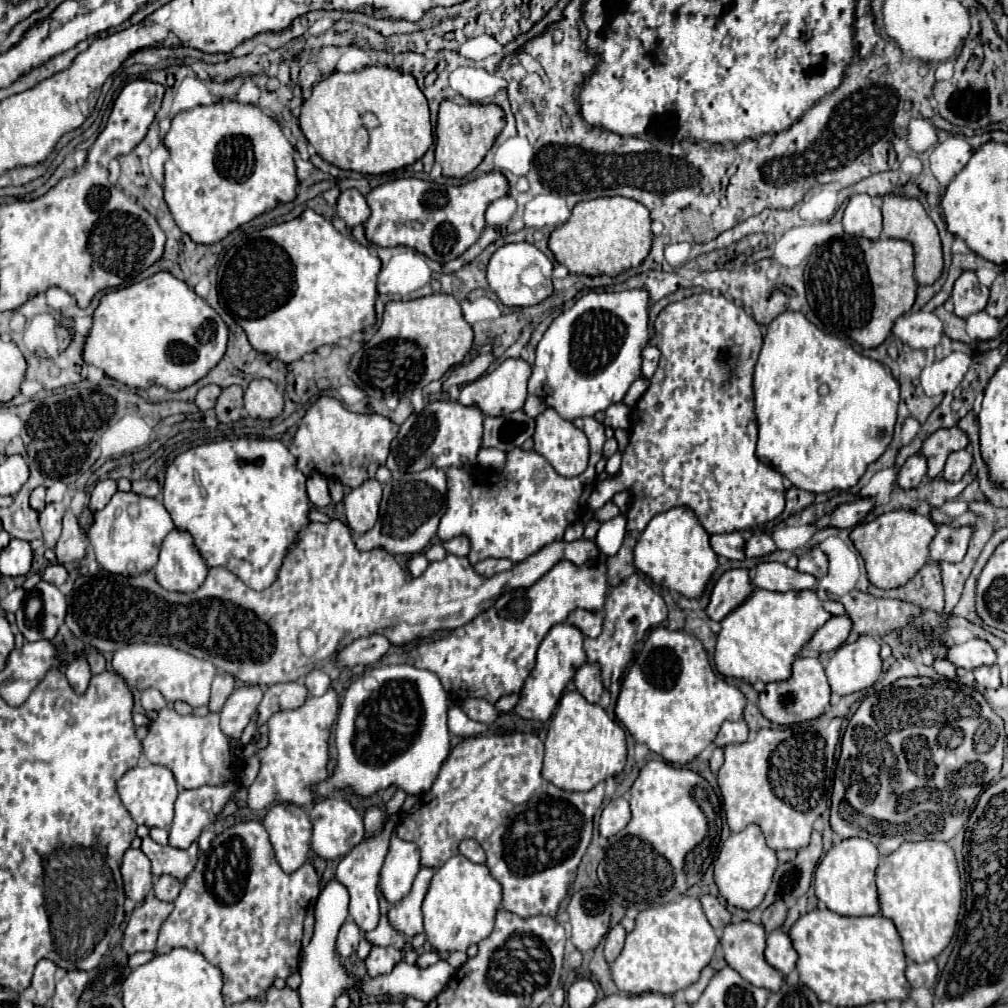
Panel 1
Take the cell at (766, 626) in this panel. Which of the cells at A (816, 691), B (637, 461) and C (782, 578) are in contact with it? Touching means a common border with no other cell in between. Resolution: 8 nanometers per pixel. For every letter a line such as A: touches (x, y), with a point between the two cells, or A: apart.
A: touches (790, 672)
B: apart
C: touches (782, 591)

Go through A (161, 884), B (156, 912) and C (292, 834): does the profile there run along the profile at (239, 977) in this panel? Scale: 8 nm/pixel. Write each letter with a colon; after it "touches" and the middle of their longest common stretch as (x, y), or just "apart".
A: touches (178, 893)
B: touches (162, 925)
C: touches (274, 853)

